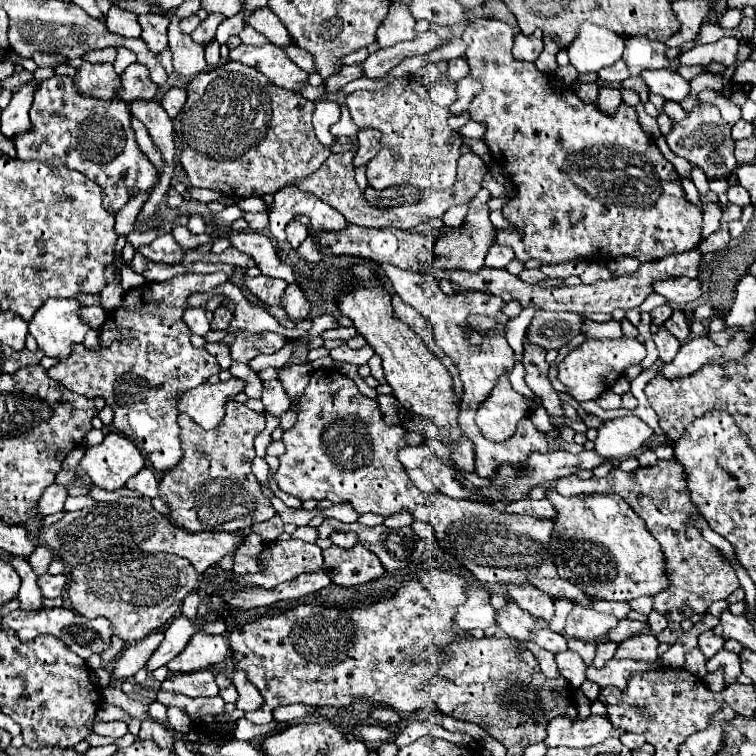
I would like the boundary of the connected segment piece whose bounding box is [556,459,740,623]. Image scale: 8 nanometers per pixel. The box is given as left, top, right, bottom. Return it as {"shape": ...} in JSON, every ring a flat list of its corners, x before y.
{"shape":[[670,459,670,461,658,461,656,465,652,467,638,467,634,469,632,473,624,473,622,469,612,469,606,477,602,479,578,479,576,475,570,475,570,477,562,477,556,485,556,491,562,493,562,495,582,495,582,493,616,493,620,495,626,503,630,503,630,507,638,513,638,517,646,523,648,531,652,533,652,537,660,543,662,547,662,553,666,555,666,577,670,577,670,589,662,591,662,593,656,593,652,599,654,599,654,609,668,617,672,623,680,623,684,619,690,619,692,615,704,615,706,609,714,603,714,601,720,601,720,599,728,599,738,587,740,587,740,581,736,577,736,571,732,569,732,565,720,555,720,551,710,545,700,529,696,527,696,523,692,521,690,515,698,513,694,509,694,503,690,501,690,491,686,489,686,479,682,475,684,471,684,465,678,463,676,459]]}

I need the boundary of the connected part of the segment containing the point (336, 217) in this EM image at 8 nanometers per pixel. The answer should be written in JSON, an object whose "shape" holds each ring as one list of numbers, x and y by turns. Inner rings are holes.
{"shape":[[284,185,274,193,274,205,269,214,269,230,278,243,286,241,285,228,290,219,306,215,310,217,308,233,312,231,340,231,346,225,346,219,322,199,294,189,294,185]]}

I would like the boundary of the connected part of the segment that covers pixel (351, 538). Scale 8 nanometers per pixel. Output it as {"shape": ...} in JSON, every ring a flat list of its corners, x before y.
{"shape":[[334,533,334,535,330,535,330,539,332,539,334,545,338,545,342,549,350,549,350,547,354,547,358,543,354,533]]}

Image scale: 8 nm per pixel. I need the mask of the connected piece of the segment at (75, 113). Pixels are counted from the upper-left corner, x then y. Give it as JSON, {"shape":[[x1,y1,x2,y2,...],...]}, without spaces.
{"shape":[[54,75,36,87,30,107,32,127,12,137,20,159,60,163,96,181,102,189,102,203,118,215,132,199,132,191,150,191,160,175,142,153,130,125,130,109,124,101,104,101,78,93,72,77]]}

